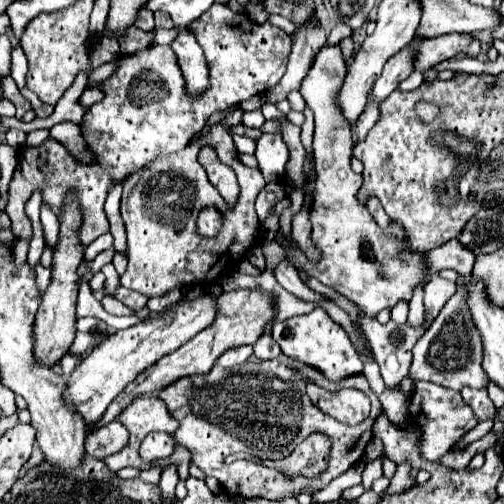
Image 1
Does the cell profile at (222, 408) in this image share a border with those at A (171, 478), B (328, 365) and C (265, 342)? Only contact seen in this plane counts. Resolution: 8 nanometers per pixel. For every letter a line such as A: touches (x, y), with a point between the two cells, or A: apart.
A: apart
B: touches (318, 369)
C: touches (266, 359)

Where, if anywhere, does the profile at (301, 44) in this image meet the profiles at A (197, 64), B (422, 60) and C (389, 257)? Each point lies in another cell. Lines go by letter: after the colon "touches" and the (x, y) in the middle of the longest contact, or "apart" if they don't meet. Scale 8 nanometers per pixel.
A: apart
B: apart
C: touches (310, 67)

